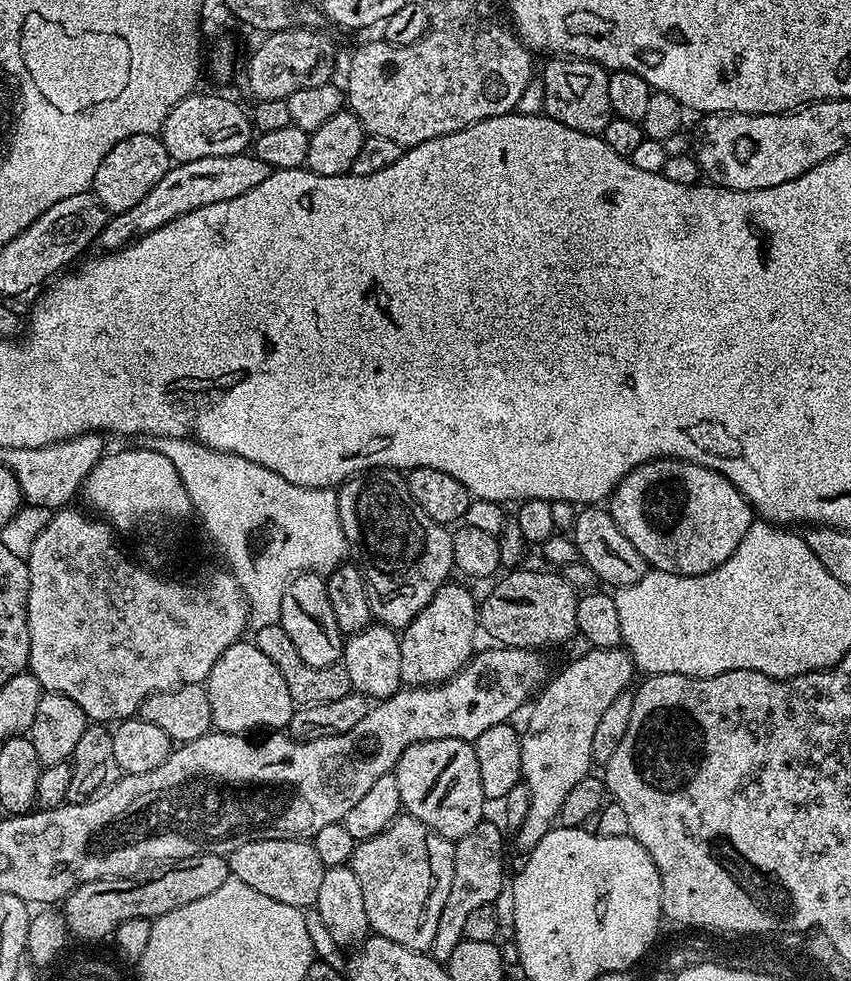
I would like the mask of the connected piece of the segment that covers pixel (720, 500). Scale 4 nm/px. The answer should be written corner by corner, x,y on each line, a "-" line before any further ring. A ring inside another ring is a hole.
671,458
648,460
632,468
630,474
626,474
620,485
612,491
610,511
618,530
630,538
638,554
646,558
649,566
655,571
679,576
706,574
722,566
722,562
726,562
726,558
738,550
738,542
742,542
754,519
748,499
721,472
698,466
689,460

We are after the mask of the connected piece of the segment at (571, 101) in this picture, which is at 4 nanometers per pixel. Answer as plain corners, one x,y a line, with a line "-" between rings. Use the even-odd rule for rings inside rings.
552,58
549,61
542,73
546,90
543,115
554,122
562,122
562,126
570,126
570,130
601,135
614,115
610,106
609,69
583,58

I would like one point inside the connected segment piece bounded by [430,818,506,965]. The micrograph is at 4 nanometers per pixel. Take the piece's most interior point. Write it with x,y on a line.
479,856

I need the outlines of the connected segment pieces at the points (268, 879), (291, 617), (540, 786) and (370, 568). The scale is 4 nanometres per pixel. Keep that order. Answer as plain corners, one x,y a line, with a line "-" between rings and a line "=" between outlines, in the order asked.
290,838
251,840
227,853
226,859
231,879
246,882
246,886
258,890
258,894
266,894
266,898
274,898
274,902
286,902
286,906
301,910
315,905
325,867
322,858
318,858
318,850
314,850
309,841
=
302,572
288,581
286,594
282,594
279,624
286,630
290,642
294,642
294,650
298,650
302,662
319,668
341,663
345,637
338,626
338,618
334,618
334,606
330,606
328,581
321,573
=
621,646
619,648
592,648
591,650
584,650
577,660
572,660
556,677
553,675
551,679
545,683
544,687
539,689
538,695
535,697
534,703
531,705
532,717
528,720
528,729
523,729
520,745
522,746
522,777
526,781
526,788
528,784
528,809
524,812
524,821
520,824
520,829
516,832
516,844
523,850
531,850
535,844
543,838
547,832
552,831
554,825
557,823
560,811
562,810
562,802
566,799
566,794
570,794
570,790
574,790
574,786
578,786
578,782
582,782
584,776
589,775
593,771
592,768
592,747
596,744
596,731
600,728
600,719
607,714
612,708
612,703
623,694
628,688
628,683
631,682
632,676
637,675
636,663
632,661
631,654
628,653
627,648
=
374,468
371,472
351,476
340,485
336,497
342,530
354,556
356,552
360,571
364,573
373,617
387,628
403,630
422,614
430,598
434,598
436,591
451,577
448,575
453,575
452,532
422,511
422,506
418,506
410,494
407,479
394,468

